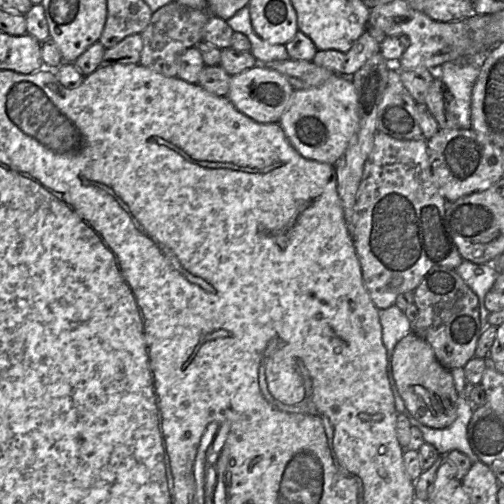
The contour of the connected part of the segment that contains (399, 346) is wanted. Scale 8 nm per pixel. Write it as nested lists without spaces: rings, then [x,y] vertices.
[[[415,332],[405,335],[395,346],[391,358],[392,374],[405,407],[420,423],[431,428],[450,426],[457,416],[457,400],[450,370],[437,360],[432,347]]]

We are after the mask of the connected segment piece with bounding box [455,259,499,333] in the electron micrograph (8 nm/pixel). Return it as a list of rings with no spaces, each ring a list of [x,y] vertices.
[[[464,259],[455,270],[478,297],[481,333],[483,333],[484,329],[490,325],[489,311],[485,307],[484,298],[493,288],[499,270],[493,263],[476,264]]]

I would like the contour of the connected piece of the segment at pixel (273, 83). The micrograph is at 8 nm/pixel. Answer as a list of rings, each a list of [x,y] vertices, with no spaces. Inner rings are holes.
[[[256,65],[230,79],[228,100],[242,114],[260,124],[278,123],[287,109],[294,92],[290,83],[277,71],[265,66]]]

